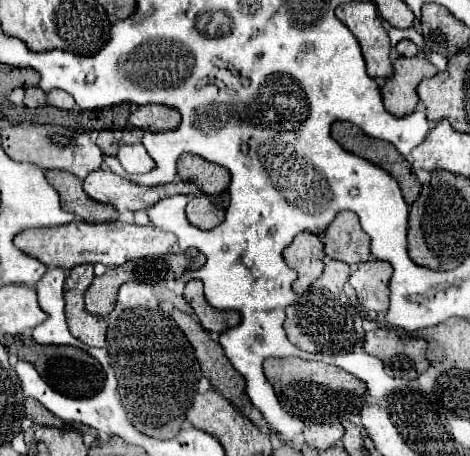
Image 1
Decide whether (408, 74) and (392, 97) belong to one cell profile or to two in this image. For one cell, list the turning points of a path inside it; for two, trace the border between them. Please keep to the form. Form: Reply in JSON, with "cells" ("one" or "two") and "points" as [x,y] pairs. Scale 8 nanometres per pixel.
{"cells":"one","points":[[402,87]]}

